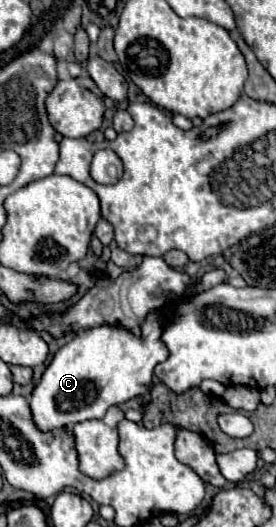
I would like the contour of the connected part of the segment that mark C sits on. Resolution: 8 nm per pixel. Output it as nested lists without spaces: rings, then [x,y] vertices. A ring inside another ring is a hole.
[[[159,312],[149,314],[141,338],[129,334],[121,326],[99,326],[79,332],[71,342],[61,346],[29,398],[35,426],[41,432],[51,432],[69,424],[99,420],[109,406],[145,394],[153,384],[153,368],[169,356],[165,344],[159,340],[165,320],[167,316]]]

